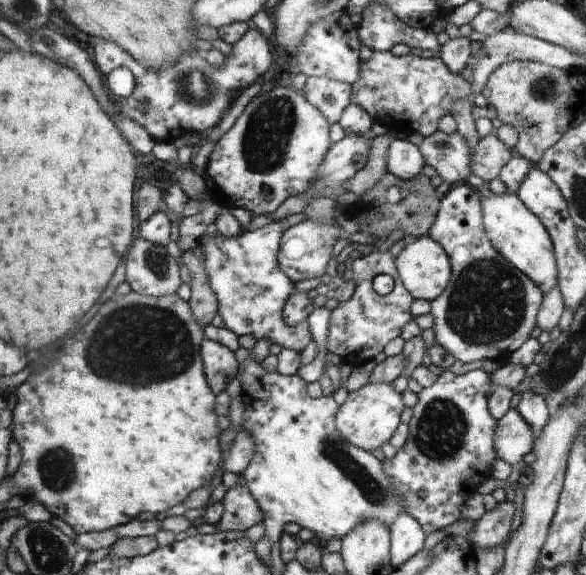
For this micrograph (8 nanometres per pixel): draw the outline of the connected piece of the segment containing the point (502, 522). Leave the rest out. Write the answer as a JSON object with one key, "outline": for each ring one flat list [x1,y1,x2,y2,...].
{"outline":[[505,499,495,509,487,510,479,521,474,523,475,533,470,539,477,551,492,548,507,542,515,515,515,502]]}

